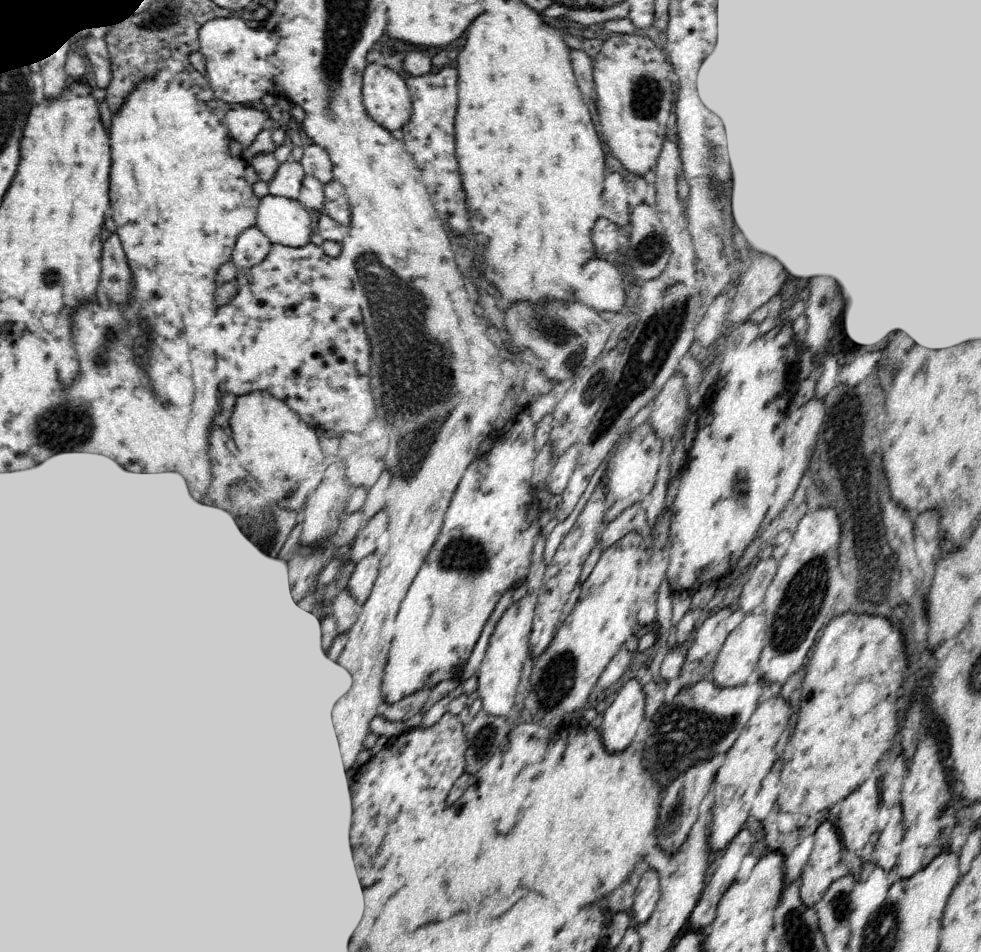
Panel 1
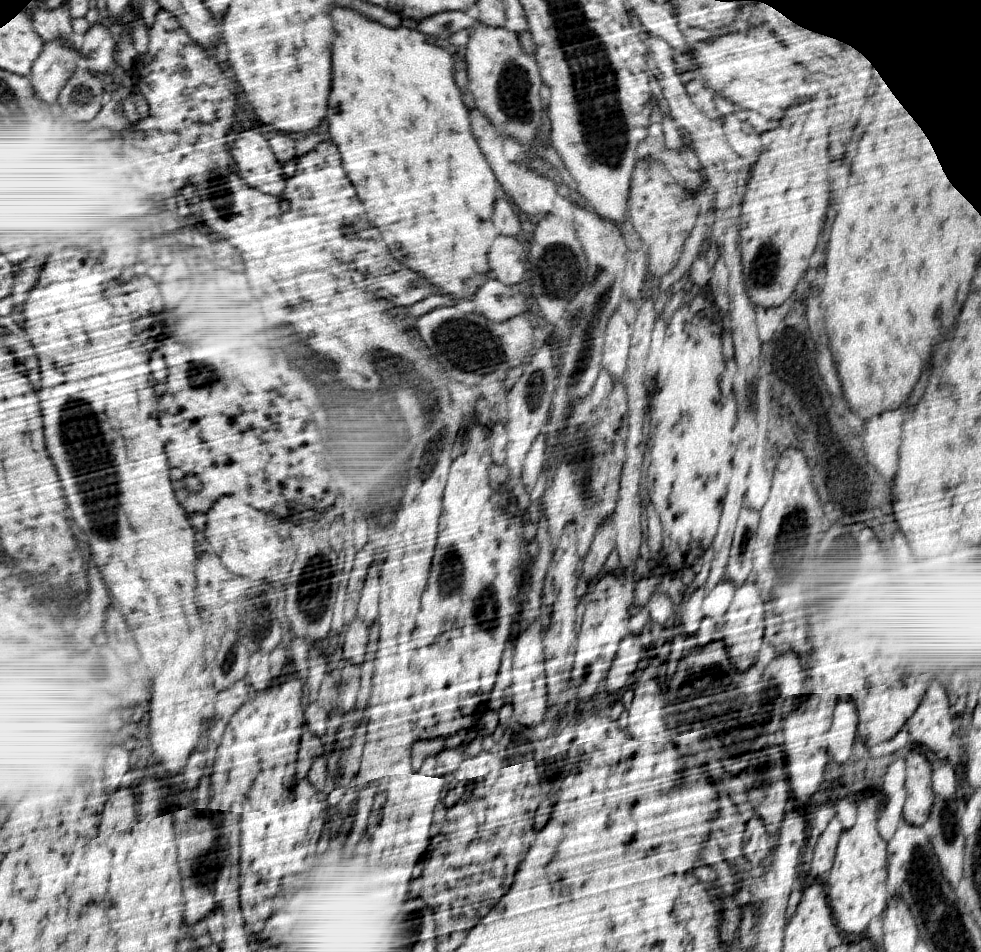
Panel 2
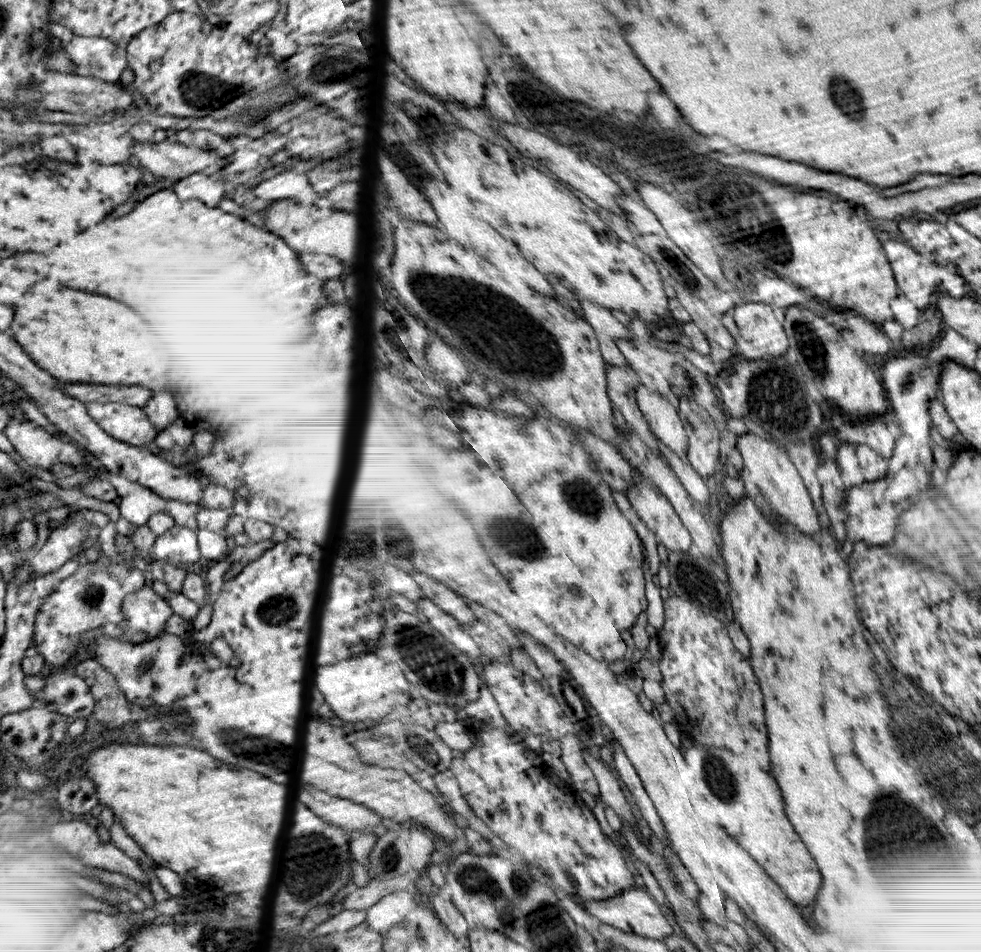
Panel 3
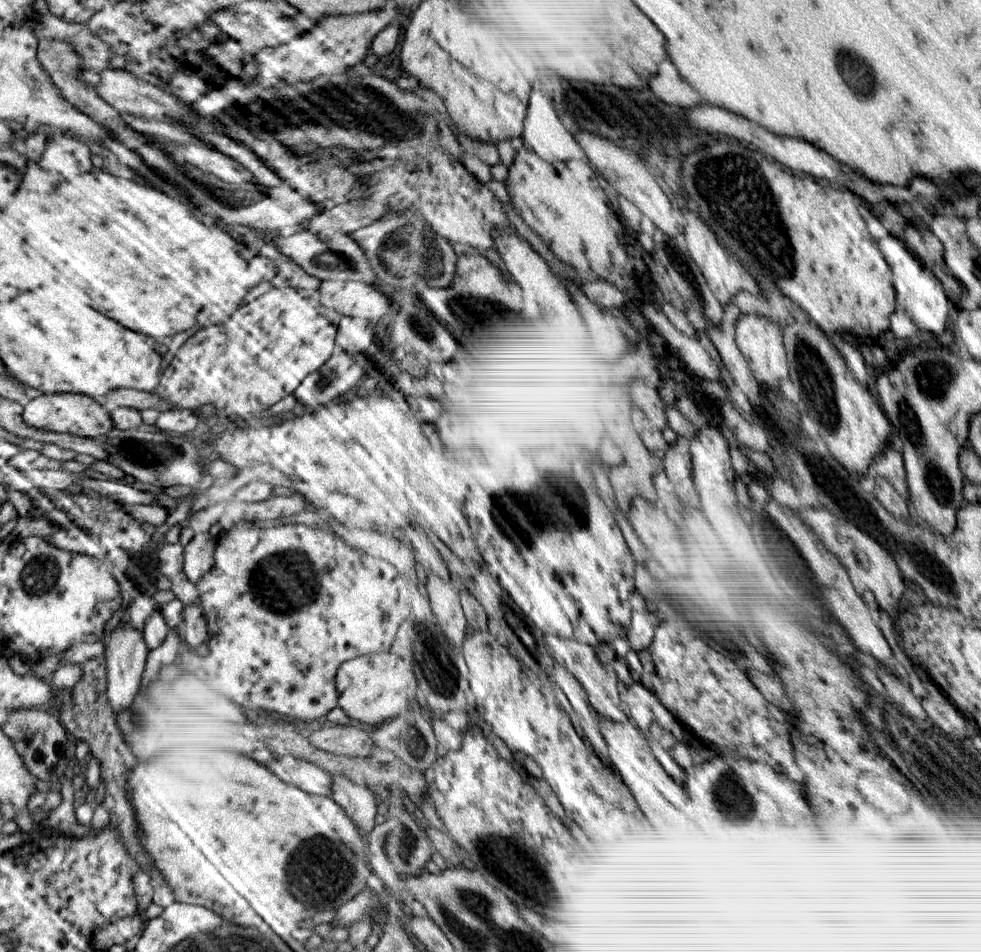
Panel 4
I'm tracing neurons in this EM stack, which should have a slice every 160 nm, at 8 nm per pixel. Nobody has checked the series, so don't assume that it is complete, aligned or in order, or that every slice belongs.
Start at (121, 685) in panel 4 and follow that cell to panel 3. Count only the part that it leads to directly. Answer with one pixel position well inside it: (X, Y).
(144, 608)

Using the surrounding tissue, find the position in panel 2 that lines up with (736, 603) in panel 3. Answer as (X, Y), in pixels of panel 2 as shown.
(563, 798)

